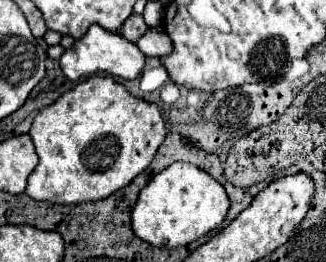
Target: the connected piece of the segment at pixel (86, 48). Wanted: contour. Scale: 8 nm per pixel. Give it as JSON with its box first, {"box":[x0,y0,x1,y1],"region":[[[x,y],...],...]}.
{"box":[58,25,144,81],"region":[[[92,25],[82,37],[82,41],[76,41],[70,49],[62,53],[58,63],[70,81],[78,81],[80,77],[88,77],[92,73],[110,73],[122,79],[136,79],[144,69],[144,59],[144,53],[134,43],[126,41],[122,35],[106,33],[98,25]]]}

